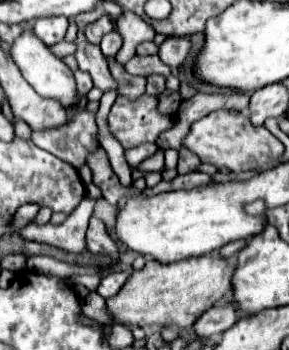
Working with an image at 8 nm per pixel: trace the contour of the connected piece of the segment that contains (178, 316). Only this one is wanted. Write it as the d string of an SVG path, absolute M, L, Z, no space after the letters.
M208 253L202 257L190 257L182 259L170 265L162 265L158 261L146 261L142 271L132 271L124 287L118 291L118 295L106 299L106 311L112 317L114 323L122 323L124 327L170 327L176 325L180 329L190 329L194 321L198 319L198 313L204 313L214 303L224 299L228 291L232 289L232 271L234 267L228 265L226 259L222 259L218 253Z

